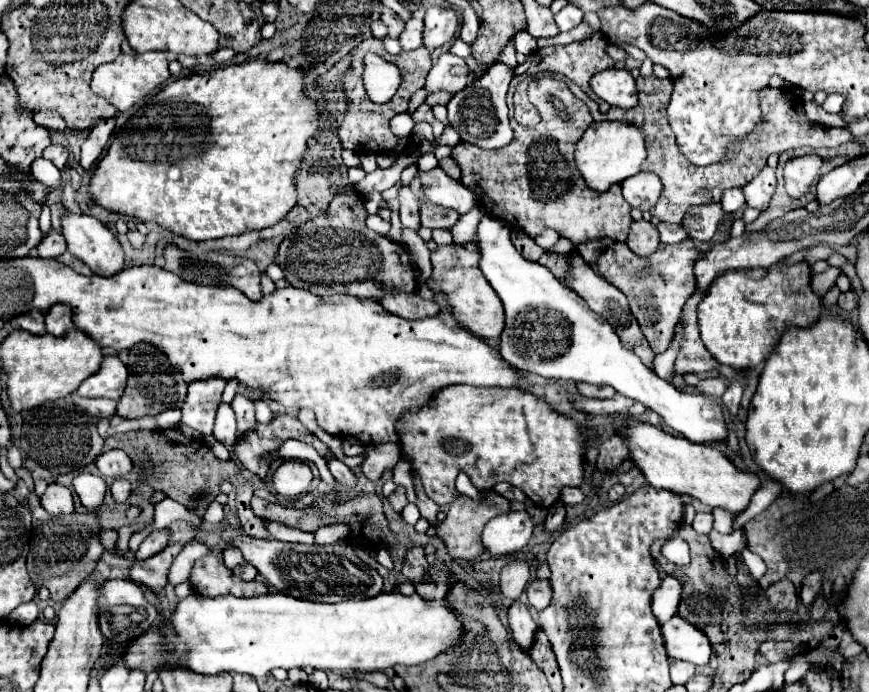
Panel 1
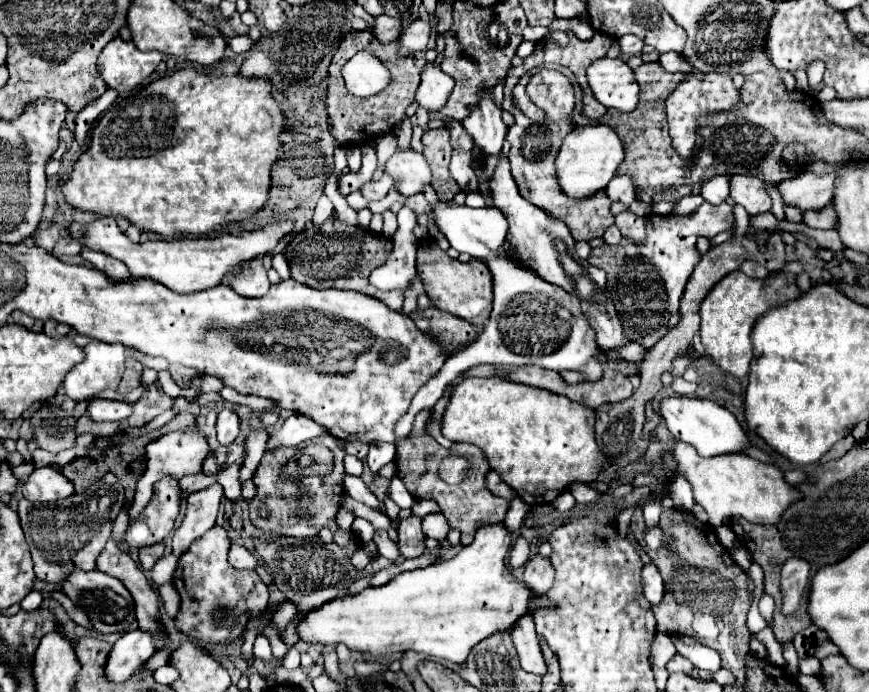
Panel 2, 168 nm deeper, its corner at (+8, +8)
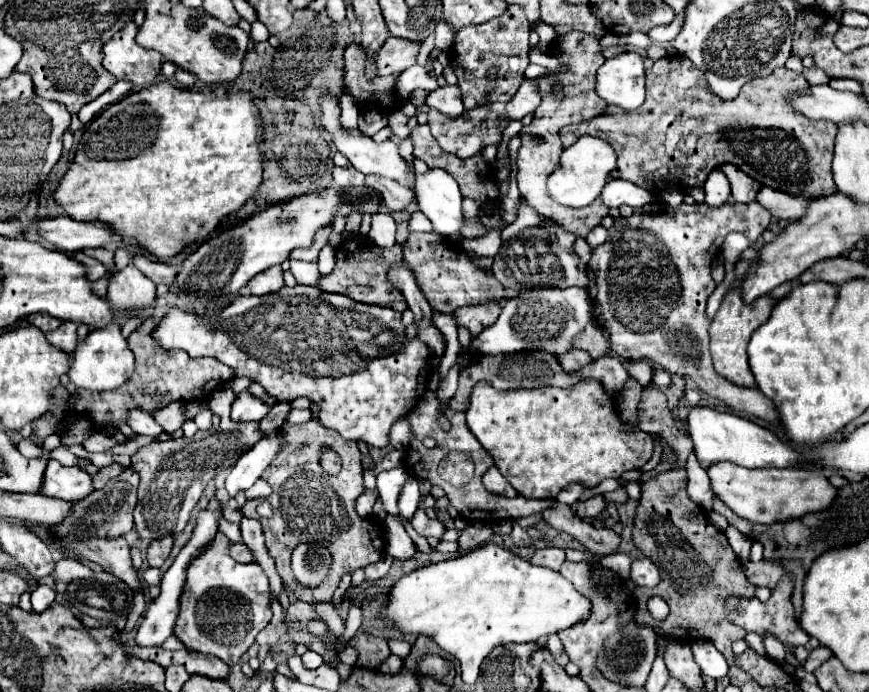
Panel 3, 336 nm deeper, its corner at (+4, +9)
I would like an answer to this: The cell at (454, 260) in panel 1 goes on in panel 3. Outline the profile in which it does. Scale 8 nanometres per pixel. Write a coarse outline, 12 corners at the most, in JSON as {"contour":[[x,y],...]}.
{"contour":[[409,233],[403,259],[439,313],[503,299],[439,233]]}

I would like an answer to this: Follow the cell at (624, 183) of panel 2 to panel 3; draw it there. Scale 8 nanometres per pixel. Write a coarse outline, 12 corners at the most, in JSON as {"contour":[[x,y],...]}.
{"contour":[[611,179],[601,193],[607,207],[643,207],[653,195]]}

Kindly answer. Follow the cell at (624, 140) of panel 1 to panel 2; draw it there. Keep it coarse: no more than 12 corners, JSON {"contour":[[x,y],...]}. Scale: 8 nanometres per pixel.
{"contour":[[609,124],[577,126],[557,154],[571,198],[603,190],[625,158]]}

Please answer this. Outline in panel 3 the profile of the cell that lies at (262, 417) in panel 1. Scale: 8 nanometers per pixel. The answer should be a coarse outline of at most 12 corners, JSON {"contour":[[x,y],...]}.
{"contour":[[293,409],[289,423],[307,423],[313,419],[311,409]]}

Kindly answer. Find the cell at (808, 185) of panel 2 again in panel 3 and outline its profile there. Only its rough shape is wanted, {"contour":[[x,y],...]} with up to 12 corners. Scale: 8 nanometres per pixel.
{"contour":[[761,187],[757,201],[777,219],[801,219],[809,199]]}

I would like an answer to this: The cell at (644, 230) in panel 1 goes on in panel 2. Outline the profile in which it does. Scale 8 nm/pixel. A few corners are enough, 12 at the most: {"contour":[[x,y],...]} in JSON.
{"contour":[[631,210],[615,216],[623,238],[643,244],[647,238],[645,218]]}

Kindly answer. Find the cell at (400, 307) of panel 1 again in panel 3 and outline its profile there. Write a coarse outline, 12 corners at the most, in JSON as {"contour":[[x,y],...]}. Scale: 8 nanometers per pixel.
{"contour":[[501,303],[459,307],[457,323],[469,327],[475,337],[495,323]]}

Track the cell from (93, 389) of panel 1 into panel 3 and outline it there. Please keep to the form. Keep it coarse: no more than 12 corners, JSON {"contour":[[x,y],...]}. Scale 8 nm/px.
{"contour":[[119,323],[89,331],[69,369],[79,389],[107,391],[133,375]]}

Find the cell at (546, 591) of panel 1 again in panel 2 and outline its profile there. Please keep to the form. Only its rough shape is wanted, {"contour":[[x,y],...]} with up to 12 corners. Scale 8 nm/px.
{"contour":[[533,556],[525,564],[527,588],[545,594],[553,584],[551,562]]}

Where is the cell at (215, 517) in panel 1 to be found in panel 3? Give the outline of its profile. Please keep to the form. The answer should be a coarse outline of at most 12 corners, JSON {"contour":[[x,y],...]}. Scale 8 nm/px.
{"contour":[[219,533],[189,565],[175,635],[229,667],[272,618],[269,581]]}

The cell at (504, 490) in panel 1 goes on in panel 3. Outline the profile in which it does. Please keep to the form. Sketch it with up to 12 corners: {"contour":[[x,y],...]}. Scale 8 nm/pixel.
{"contour":[[491,467],[483,475],[483,485],[503,497],[515,497],[517,491]]}

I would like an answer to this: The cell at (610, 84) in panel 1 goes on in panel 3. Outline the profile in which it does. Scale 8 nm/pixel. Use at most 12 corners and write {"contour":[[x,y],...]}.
{"contour":[[625,51],[597,71],[607,105],[645,101],[643,57]]}

